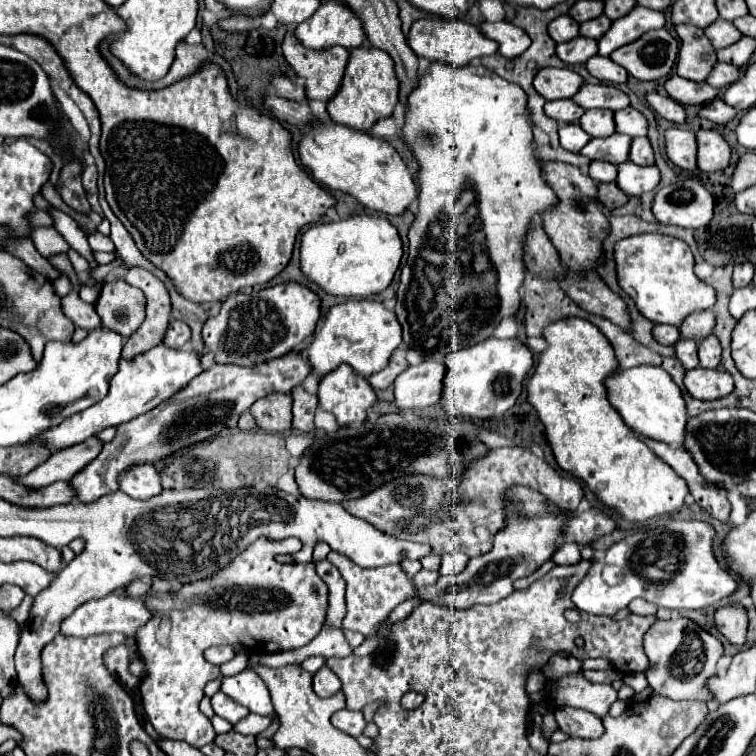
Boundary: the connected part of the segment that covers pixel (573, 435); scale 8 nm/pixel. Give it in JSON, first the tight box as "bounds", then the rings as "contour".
{"bounds":[528,316,688,522],"contour":[[[568,316],[548,324],[542,332],[548,348],[540,354],[530,376],[528,402],[536,408],[558,466],[584,480],[600,504],[616,518],[646,522],[662,514],[680,512],[688,488],[624,424],[608,402],[604,380],[618,370],[616,356],[604,334],[588,320]]]}

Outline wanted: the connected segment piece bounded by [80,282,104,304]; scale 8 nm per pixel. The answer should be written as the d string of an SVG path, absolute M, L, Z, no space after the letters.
M98 282L96 286L86 286L86 288L82 288L80 290L80 298L82 300L86 300L86 302L90 302L90 304L94 304L96 300L98 300L98 296L100 296L100 288L104 286L104 282Z

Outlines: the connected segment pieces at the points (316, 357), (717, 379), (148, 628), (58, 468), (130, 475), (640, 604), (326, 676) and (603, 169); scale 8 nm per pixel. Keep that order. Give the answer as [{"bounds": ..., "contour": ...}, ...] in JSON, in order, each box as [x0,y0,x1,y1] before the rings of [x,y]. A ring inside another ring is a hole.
[{"bounds":[308,300,402,380],"contour":[[[348,300],[330,308],[318,326],[314,340],[308,348],[308,364],[312,374],[320,380],[328,372],[336,370],[340,364],[352,366],[362,378],[372,376],[388,364],[392,352],[402,342],[402,328],[396,320],[396,314],[388,312],[382,302],[376,300]]]},{"bounds":[684,368,734,400],"contour":[[[692,368],[686,370],[684,386],[692,398],[698,400],[716,400],[728,396],[734,390],[732,376],[722,370],[706,370],[706,368]]]},{"bounds":[136,538,328,748],"contour":[[[260,538],[252,542],[244,552],[240,552],[240,556],[236,556],[236,560],[228,564],[228,568],[222,568],[220,572],[216,572],[216,576],[182,584],[162,596],[156,596],[150,592],[144,596],[144,604],[148,604],[148,610],[152,612],[152,620],[148,620],[148,624],[144,624],[144,628],[138,628],[136,632],[138,654],[148,668],[148,676],[140,680],[138,690],[142,696],[142,706],[146,710],[146,716],[150,714],[150,724],[160,736],[188,742],[194,748],[202,748],[204,744],[214,740],[216,732],[210,720],[198,708],[200,700],[204,698],[204,686],[210,680],[220,678],[220,668],[204,660],[206,648],[220,646],[220,644],[228,644],[228,646],[240,644],[248,648],[250,652],[272,654],[272,652],[300,648],[318,636],[326,620],[326,610],[328,610],[326,582],[316,574],[312,562],[310,564],[280,564],[274,558],[276,554],[294,554],[294,550],[300,550],[300,548],[302,544],[296,538],[284,538],[284,540]],[[164,624],[170,626],[168,640],[158,640],[156,634],[160,626]]]},{"bounds":[14,438,102,488],"contour":[[[88,438],[64,452],[50,454],[44,464],[36,466],[30,474],[18,476],[14,480],[26,488],[42,488],[58,480],[70,480],[76,472],[80,472],[98,456],[100,448],[102,442],[98,438]]]},{"bounds":[120,464,162,500],"contour":[[[138,464],[126,470],[126,474],[120,478],[120,490],[126,492],[132,498],[148,500],[162,492],[160,474],[152,464]]]},{"bounds":[628,600,658,616],"contour":[[[634,600],[632,606],[628,606],[634,614],[640,614],[640,616],[654,616],[658,608],[654,608],[654,604],[646,602],[646,600]]]},{"bounds":[312,666,340,698],"contour":[[[322,666],[322,668],[314,674],[312,682],[314,682],[312,690],[314,690],[320,698],[330,698],[330,696],[334,696],[334,694],[340,690],[340,678],[338,678],[328,666]]]},{"bounds":[588,162,616,182],"contour":[[[590,162],[588,176],[592,176],[592,180],[596,180],[596,182],[614,182],[616,166],[610,162]]]}]

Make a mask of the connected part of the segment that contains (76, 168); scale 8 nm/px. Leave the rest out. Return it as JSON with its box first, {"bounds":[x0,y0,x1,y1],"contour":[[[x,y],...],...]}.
{"bounds":[60,162,90,212],"contour":[[[72,162],[72,164],[66,164],[64,170],[62,170],[62,188],[60,188],[60,194],[64,198],[64,202],[68,206],[72,206],[74,210],[78,212],[88,212],[90,210],[90,204],[86,200],[86,192],[82,188],[82,166],[78,162]]]}

